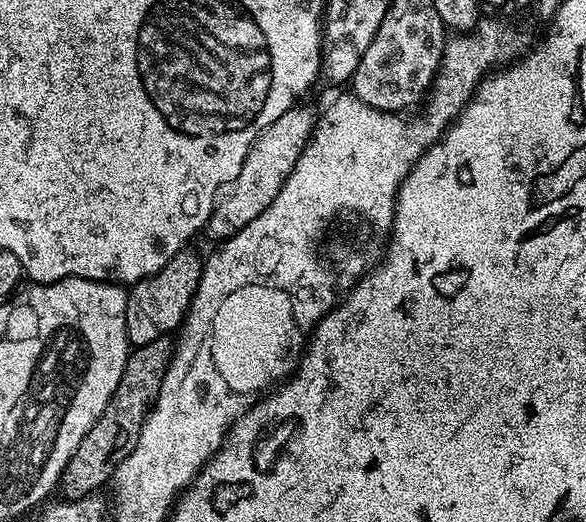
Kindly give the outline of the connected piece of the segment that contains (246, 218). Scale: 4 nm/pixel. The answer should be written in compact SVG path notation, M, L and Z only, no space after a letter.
M291 106L278 118L266 126L255 138L246 158L243 160L242 170L232 184L223 189L222 195L212 210L210 219L204 227L215 242L222 242L237 233L247 222L253 221L277 197L285 178L293 169L307 140L315 127L313 112Z

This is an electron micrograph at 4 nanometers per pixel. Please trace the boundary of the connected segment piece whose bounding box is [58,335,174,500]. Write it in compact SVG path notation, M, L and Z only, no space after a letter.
M171 335L159 336L149 344L141 344L129 351L122 378L110 402L106 402L106 410L102 410L98 422L90 426L86 438L78 442L78 450L74 450L70 462L60 476L58 488L67 499L77 500L80 496L89 496L100 490L103 484L105 487L122 458L126 458L126 454L134 450L134 442L138 442L138 434L142 434L148 410L158 398L158 390L162 386L168 364L172 361L173 351L174 340Z

